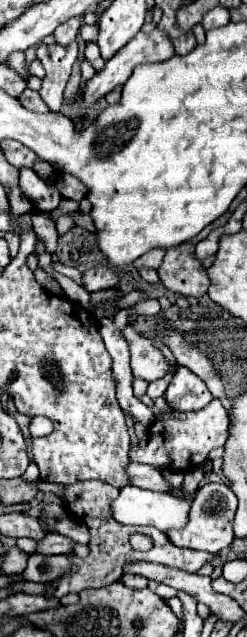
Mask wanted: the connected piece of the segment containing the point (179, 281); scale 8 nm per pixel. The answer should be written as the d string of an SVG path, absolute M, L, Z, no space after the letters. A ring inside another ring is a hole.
M206 226L196 238L184 242L182 246L170 248L166 252L158 274L160 274L162 284L164 284L164 274L166 274L166 288L168 290L182 294L182 296L194 296L194 298L200 298L207 293L210 279L207 270L202 268L200 260L194 256L192 248L198 244L198 240L206 238L212 230L214 230L212 226ZM168 276L176 276L176 280L172 280L172 278L168 280Z

